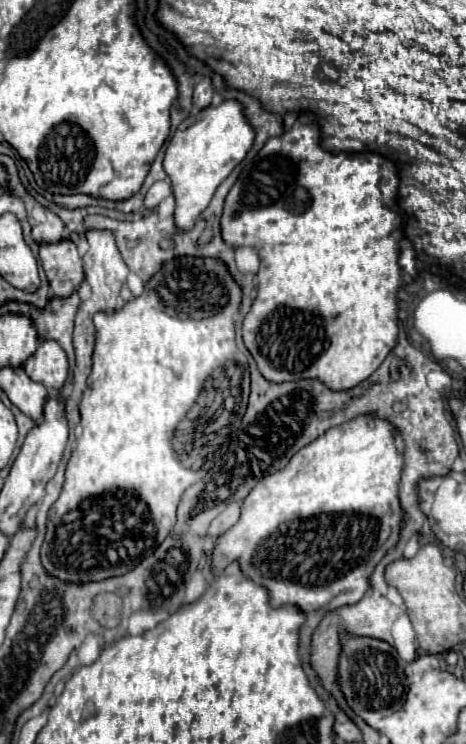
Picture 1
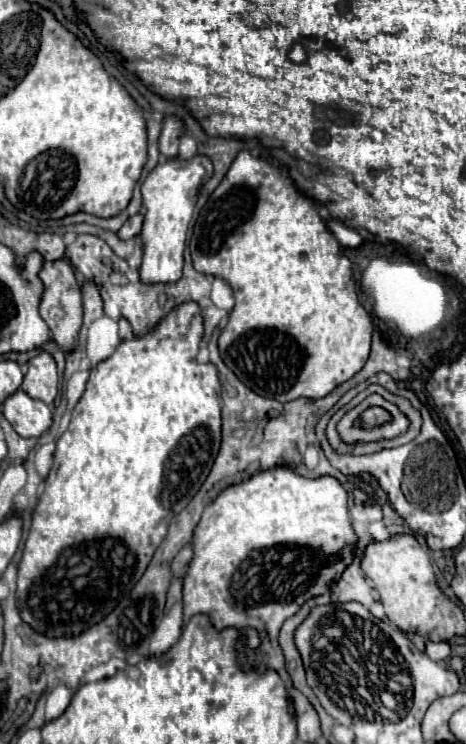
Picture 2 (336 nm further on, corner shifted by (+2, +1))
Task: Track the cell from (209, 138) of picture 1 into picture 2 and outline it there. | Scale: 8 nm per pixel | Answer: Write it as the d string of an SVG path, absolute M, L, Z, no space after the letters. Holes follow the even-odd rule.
M195 155L191 159L167 159L159 163L141 185L143 205L145 205L145 221L143 221L143 263L141 263L141 277L143 281L177 281L183 269L183 253L185 253L185 239L187 227L197 203L199 187L213 177L213 161L207 155Z

